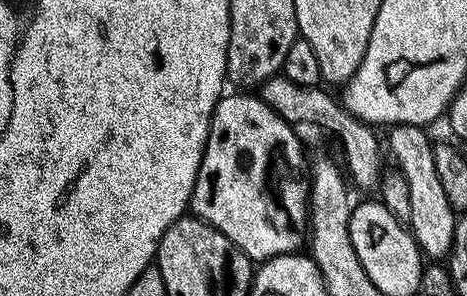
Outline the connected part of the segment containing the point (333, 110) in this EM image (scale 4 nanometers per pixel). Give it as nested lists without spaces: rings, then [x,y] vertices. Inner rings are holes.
[[[276,73],[261,83],[259,96],[285,122],[297,124],[297,121],[301,121],[309,126],[318,126],[321,130],[330,130],[341,141],[341,154],[345,157],[343,166],[347,171],[348,181],[361,190],[373,190],[383,175],[381,146],[377,143],[378,131],[370,123],[358,120],[338,99],[336,102],[325,90],[329,91],[321,86],[295,84],[287,80],[284,74]]]

